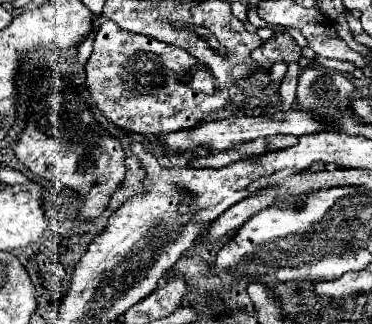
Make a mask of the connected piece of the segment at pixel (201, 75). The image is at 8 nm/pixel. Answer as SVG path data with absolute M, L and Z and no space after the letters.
M203 68L203 70L197 70L197 72L191 74L187 80L193 82L193 88L195 88L195 90L205 92L205 94L213 94L213 88L215 88L215 76L209 74L205 68Z

